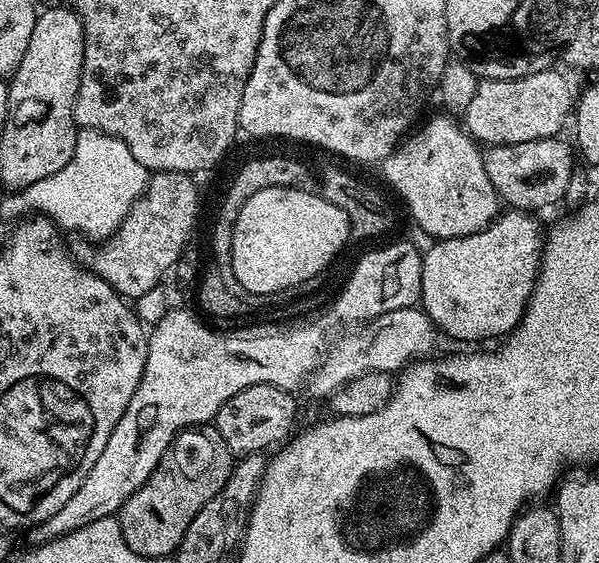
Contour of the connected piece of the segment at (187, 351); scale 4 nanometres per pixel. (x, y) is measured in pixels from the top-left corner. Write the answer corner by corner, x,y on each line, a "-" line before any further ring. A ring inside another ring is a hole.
401,239
393,249
372,249
360,257
360,262
352,269
348,282
340,289
332,310
321,321
311,325
304,321
301,325
282,325
264,327
261,333
253,337
227,337
224,333
215,333
207,329
198,318
184,309
169,308
168,312
158,319
148,333
148,354
146,367
142,371
142,379
114,431
110,431
110,439
106,439
106,447
102,447
102,455
98,463
86,475
82,487
70,495
70,500
62,507
62,511
54,511
50,519
40,525
33,525
27,530
28,545
35,547
48,541
58,539
62,535
70,535
70,531
78,531
78,527
86,527
86,523
94,523
98,519
116,517
126,499
134,495
150,479
150,475
160,465
162,455
167,451
175,437
189,427
200,427
211,422
216,412
238,391
246,391
251,385
273,385
279,389
296,391
303,386
308,378
315,373
325,353
330,348
328,336
335,331
336,325
356,327
361,323
373,321
378,315
386,315
386,311
411,309
420,300
420,284
422,283
422,263
424,258
421,250
412,246
412,242

